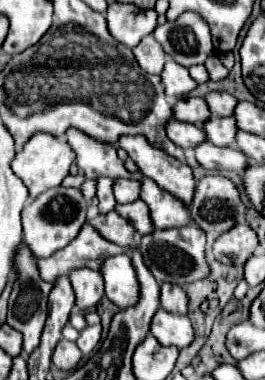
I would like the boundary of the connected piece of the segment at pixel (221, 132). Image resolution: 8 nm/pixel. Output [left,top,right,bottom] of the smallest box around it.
[204,116,236,146]

